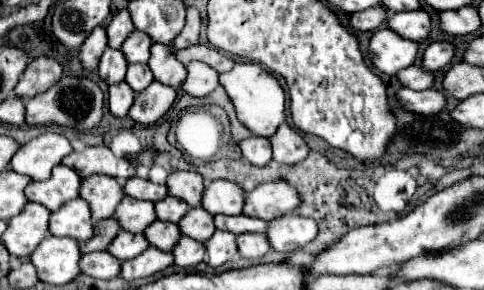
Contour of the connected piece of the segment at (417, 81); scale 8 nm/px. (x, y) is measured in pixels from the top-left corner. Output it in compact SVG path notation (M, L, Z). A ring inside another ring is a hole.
M410 66L410 68L404 68L396 74L396 78L400 80L400 84L404 88L412 88L412 90L428 90L432 88L432 74L428 70L424 70L422 66Z

